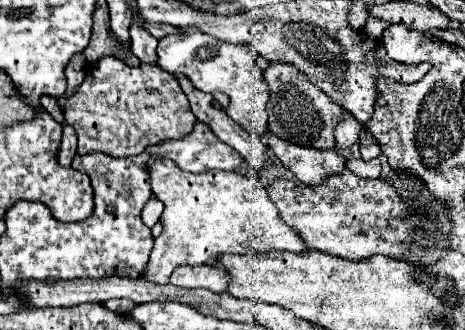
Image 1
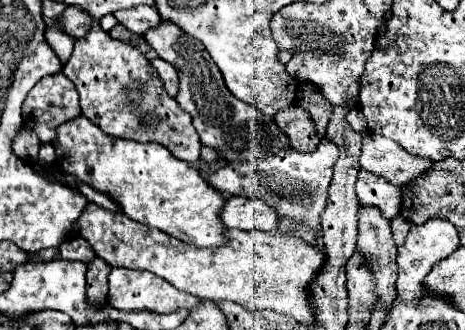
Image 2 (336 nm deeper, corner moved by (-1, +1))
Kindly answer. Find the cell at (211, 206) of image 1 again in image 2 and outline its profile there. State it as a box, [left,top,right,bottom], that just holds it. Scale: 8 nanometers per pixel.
[53,115,229,247]

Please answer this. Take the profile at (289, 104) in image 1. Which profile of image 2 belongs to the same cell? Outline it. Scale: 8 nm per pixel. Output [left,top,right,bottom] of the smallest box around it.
[273,103,321,153]

